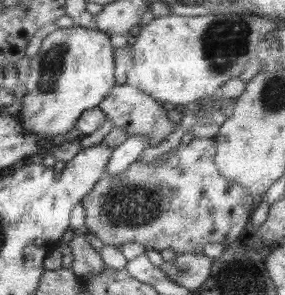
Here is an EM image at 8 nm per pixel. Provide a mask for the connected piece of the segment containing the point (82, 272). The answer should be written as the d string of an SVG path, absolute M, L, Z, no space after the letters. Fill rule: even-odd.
M75 229L73 240L68 245L73 255L70 269L77 277L86 279L103 270L104 262L101 254L91 247L83 229Z

